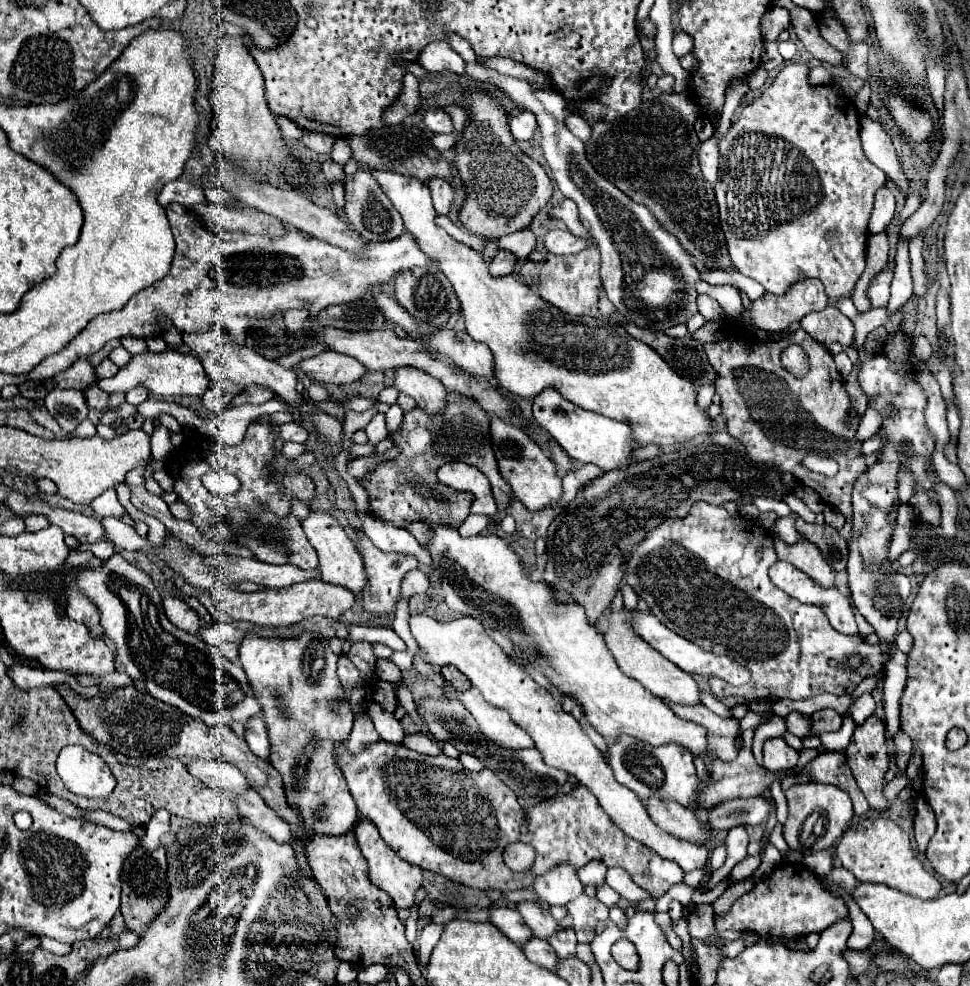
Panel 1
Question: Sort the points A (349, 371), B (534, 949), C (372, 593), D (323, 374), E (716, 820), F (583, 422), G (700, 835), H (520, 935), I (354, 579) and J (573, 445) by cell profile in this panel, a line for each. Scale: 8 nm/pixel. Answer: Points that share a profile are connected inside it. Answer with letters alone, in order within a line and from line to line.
A D
B
C
E
F J
G
H
I

